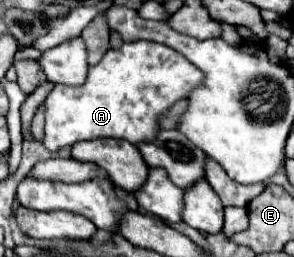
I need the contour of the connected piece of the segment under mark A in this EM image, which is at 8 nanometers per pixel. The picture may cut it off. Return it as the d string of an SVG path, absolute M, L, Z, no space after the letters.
M135 40L123 44L119 50L107 50L99 64L89 68L83 86L59 86L51 90L45 100L45 138L43 144L49 152L57 152L65 146L73 146L83 140L97 138L123 138L131 144L151 142L161 130L161 116L181 98L187 98L195 86L203 84L203 72L193 66L177 50L149 40Z

